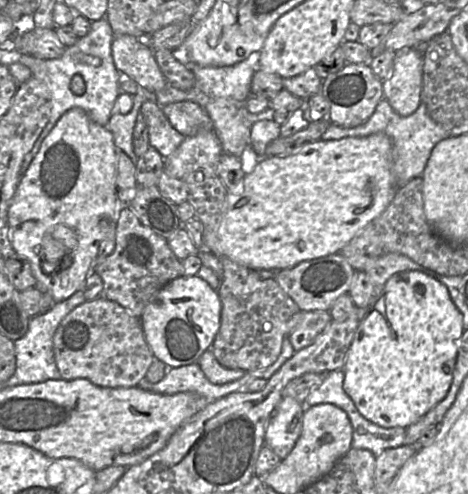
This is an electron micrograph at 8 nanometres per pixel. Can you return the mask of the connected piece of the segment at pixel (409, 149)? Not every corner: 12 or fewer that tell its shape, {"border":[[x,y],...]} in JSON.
{"border":[[383,98],[364,124],[331,123],[321,139],[386,134],[398,188],[421,176],[451,136],[424,102],[404,117]]}

